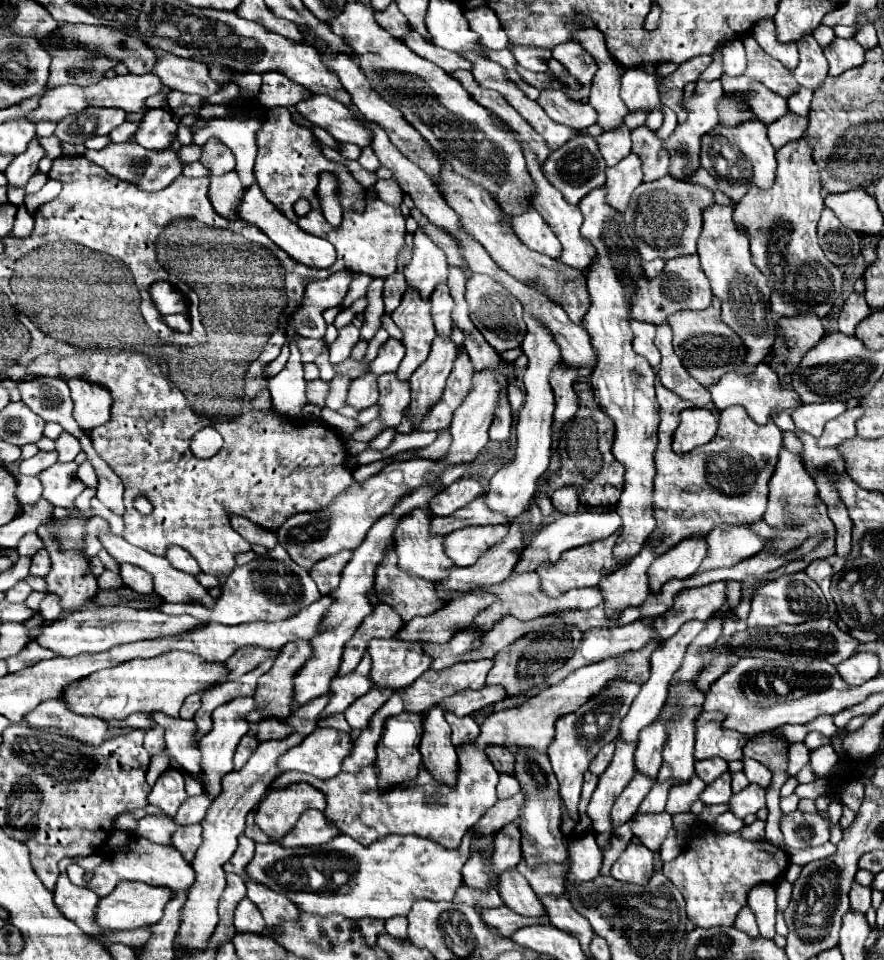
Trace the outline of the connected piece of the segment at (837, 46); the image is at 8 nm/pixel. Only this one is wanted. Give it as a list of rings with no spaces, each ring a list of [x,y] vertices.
[[[835,39],[825,49],[825,57],[829,61],[829,75],[841,75],[865,63],[865,49],[855,39]]]

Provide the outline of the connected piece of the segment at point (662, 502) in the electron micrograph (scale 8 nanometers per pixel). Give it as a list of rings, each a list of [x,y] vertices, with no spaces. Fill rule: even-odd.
[[[659,377],[655,381],[655,389],[660,407],[659,447],[655,455],[657,475],[653,485],[653,515],[657,527],[651,535],[651,547],[655,553],[663,555],[683,539],[699,535],[707,537],[717,523],[749,525],[761,521],[767,507],[767,483],[775,471],[781,451],[781,429],[777,429],[773,421],[767,425],[757,425],[743,407],[729,407],[721,411],[719,435],[715,435],[707,447],[699,447],[693,451],[693,455],[677,455],[671,451],[671,441],[680,422],[680,413],[688,407],[693,409],[696,406],[671,393],[671,389],[661,387]],[[717,457],[721,463],[715,463]],[[721,473],[737,475],[727,479],[721,487],[711,485],[711,481],[719,481],[715,477],[721,477]]]

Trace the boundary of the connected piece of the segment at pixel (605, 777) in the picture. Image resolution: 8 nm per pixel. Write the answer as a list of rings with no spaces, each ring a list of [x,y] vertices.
[[[615,739],[615,757],[607,771],[599,777],[599,785],[593,793],[593,799],[589,803],[587,813],[593,819],[593,827],[597,831],[597,843],[601,849],[607,847],[609,835],[611,835],[611,823],[609,823],[609,811],[613,807],[613,801],[621,795],[621,791],[627,787],[627,783],[635,775],[635,763],[633,753],[637,749],[637,743],[627,743],[625,739]]]

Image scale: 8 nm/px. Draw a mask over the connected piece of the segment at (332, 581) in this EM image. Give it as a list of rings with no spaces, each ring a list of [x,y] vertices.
[[[339,551],[337,555],[331,555],[331,557],[325,557],[321,561],[317,561],[311,569],[309,569],[309,575],[313,577],[313,581],[317,583],[319,591],[323,595],[331,593],[337,585],[339,585],[339,575],[341,575],[341,569],[349,563],[351,559],[351,551]]]

